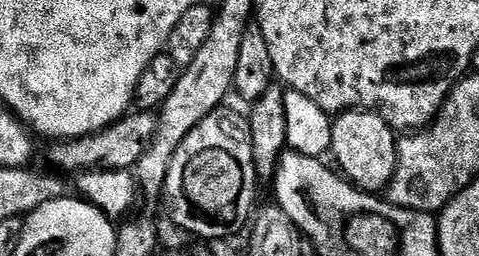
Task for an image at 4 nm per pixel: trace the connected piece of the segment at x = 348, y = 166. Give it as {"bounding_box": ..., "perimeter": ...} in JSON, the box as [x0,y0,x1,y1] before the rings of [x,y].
{"bounding_box":[331,108,398,192],"perimeter":[[[353,108],[341,111],[332,118],[331,154],[336,158],[339,173],[359,190],[380,192],[396,170],[398,138],[388,121],[375,111]]]}

